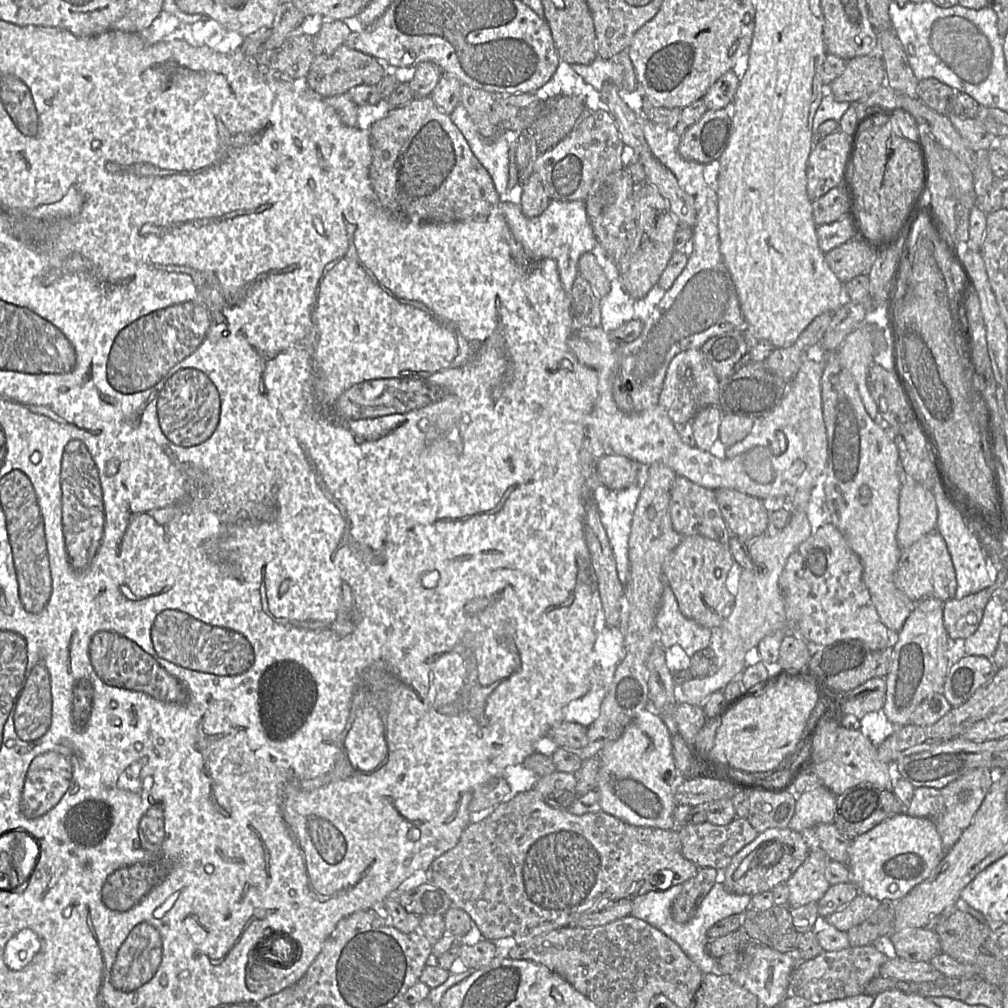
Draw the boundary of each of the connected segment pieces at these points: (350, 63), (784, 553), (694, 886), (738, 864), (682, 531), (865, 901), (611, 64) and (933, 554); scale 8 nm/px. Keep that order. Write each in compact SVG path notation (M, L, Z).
M341 45L331 56L317 58L305 77L307 88L322 98L340 96L360 85L378 85L386 73L382 62L375 57Z
M798 490L786 499L786 506L791 514L789 523L781 530L769 529L766 534L755 539L750 546L750 557L754 564L752 570L742 569L738 592L730 614L720 626L711 629L709 648L720 659L720 669L711 675L694 677L682 684L685 703L702 705L715 691L724 690L726 685L744 671L744 659L748 650L757 647L767 635L787 627L785 604L779 578L786 561L797 547L812 534L812 528L806 514L812 490Z
M700 867L695 876L683 883L683 889L674 899L671 914L674 921L685 923L695 914L699 904L716 882L718 870Z
M769 828L762 833L758 833L756 838L744 846L731 859L724 868L723 885L727 892L741 895L756 895L764 891L771 891L781 882L786 882L797 868L803 863L809 853L809 840L803 834L791 830L790 828Z
M677 476L670 493L669 509L673 528L682 537L700 535L728 545L732 534L722 516L714 490Z
M859 893L849 904L824 918L838 930L848 932L868 919L880 905L881 901Z
M599 56L587 65L570 64L574 71L578 73L586 83L600 91L606 81L615 84L620 91L623 90L624 70L622 65L618 64L612 58L603 59Z
M937 530L901 549L893 581L896 588L915 603L929 597L942 602L954 598L957 587L955 570L945 540Z

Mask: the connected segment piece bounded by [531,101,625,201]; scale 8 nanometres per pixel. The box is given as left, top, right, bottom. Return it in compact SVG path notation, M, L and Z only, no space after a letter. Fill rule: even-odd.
M588 101L570 133L550 150L536 155L531 163L550 199L559 201L584 201L595 180L621 170L625 144L621 139L615 119L596 101Z

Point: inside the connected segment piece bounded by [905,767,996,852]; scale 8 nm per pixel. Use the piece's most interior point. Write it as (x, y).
(952, 808)

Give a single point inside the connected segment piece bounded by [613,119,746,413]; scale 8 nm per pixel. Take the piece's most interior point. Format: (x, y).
(702, 303)

